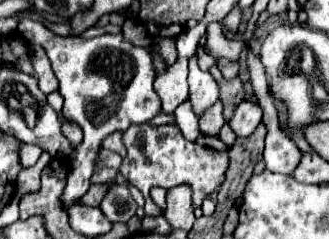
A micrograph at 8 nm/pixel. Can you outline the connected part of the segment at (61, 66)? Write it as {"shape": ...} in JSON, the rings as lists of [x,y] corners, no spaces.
{"shape":[[[23,19],[17,31],[25,41],[41,45],[53,65],[53,73],[59,79],[59,93],[65,99],[63,117],[81,125],[83,143],[71,153],[71,175],[67,177],[67,187],[63,193],[63,205],[71,205],[81,199],[95,173],[95,157],[103,139],[113,131],[125,131],[129,125],[147,123],[161,113],[161,99],[153,91],[153,63],[151,51],[135,47],[123,41],[123,35],[105,33],[93,39],[79,37],[59,37],[47,29],[41,21]]]}

